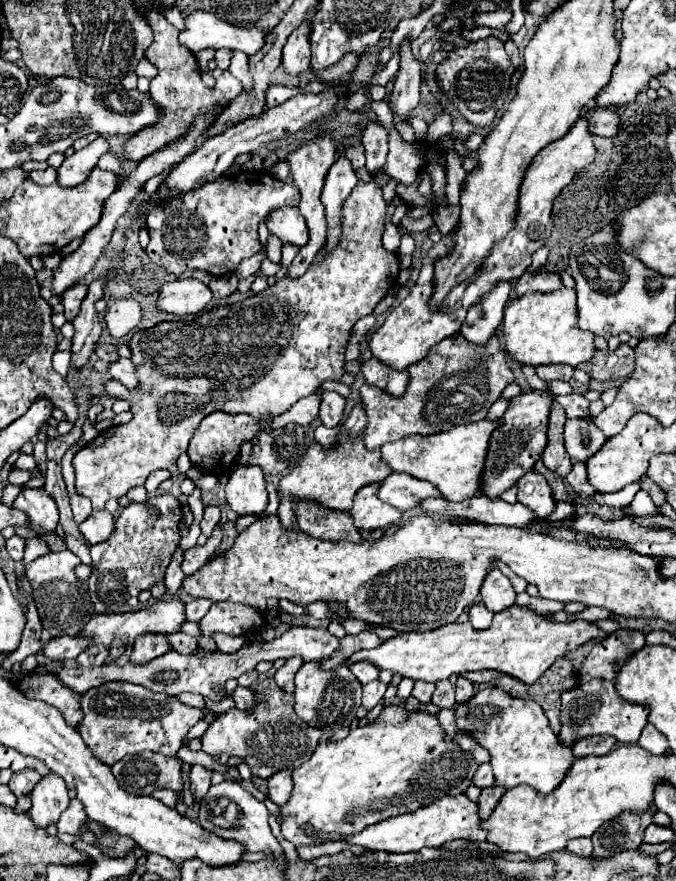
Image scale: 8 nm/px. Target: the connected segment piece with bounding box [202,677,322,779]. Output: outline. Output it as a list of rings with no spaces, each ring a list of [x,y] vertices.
[[[260,677],[253,687],[256,705],[240,711],[236,707],[218,715],[218,721],[210,725],[210,729],[202,735],[202,751],[208,755],[228,753],[232,757],[240,757],[248,763],[252,775],[268,779],[276,771],[290,769],[294,771],[304,761],[312,757],[316,751],[322,731],[318,727],[308,727],[308,723],[300,723],[294,713],[294,695],[288,695],[276,687],[274,677]]]

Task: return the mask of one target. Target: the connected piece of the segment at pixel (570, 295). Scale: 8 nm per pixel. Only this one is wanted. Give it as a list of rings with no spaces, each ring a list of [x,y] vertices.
[[[560,287],[550,293],[530,291],[506,305],[504,343],[510,357],[522,365],[563,363],[577,367],[594,357],[594,335],[576,327],[576,293],[572,287]]]

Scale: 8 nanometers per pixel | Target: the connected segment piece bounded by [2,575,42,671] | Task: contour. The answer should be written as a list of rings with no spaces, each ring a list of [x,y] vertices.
[[[26,575],[22,577],[22,591],[26,595],[26,617],[28,617],[28,623],[26,623],[26,629],[22,633],[22,643],[18,647],[18,651],[14,651],[14,655],[8,655],[6,661],[2,663],[2,667],[6,671],[10,671],[10,667],[14,663],[20,663],[24,657],[28,655],[34,655],[42,649],[42,643],[40,643],[40,635],[42,635],[42,623],[40,623],[40,617],[38,617],[38,611],[36,611],[36,605],[34,605],[34,599],[32,599],[32,587],[26,579]]]

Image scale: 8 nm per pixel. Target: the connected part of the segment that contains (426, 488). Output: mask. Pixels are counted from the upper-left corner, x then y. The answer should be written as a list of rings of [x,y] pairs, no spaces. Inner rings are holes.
[[[402,473],[388,475],[380,487],[380,499],[392,503],[400,511],[414,509],[428,497],[440,497],[438,489],[432,483],[418,481]]]

